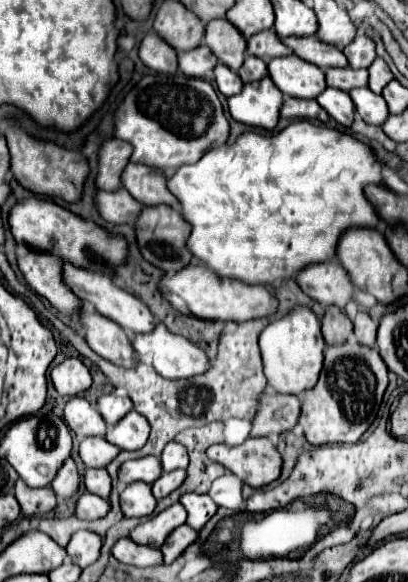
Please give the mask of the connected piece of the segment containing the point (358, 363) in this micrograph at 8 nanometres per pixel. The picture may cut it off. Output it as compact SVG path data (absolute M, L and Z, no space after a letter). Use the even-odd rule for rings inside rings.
M327 307L325 315L321 317L321 325L323 325L323 337L329 343L325 349L325 365L317 385L303 393L303 411L299 423L303 425L305 437L311 445L355 443L377 417L377 409L389 385L387 377L389 371L377 347L365 347L365 345L375 345L377 323L369 317L367 311L359 311L351 323L349 317L339 307ZM353 325L359 343L347 341L351 337Z

